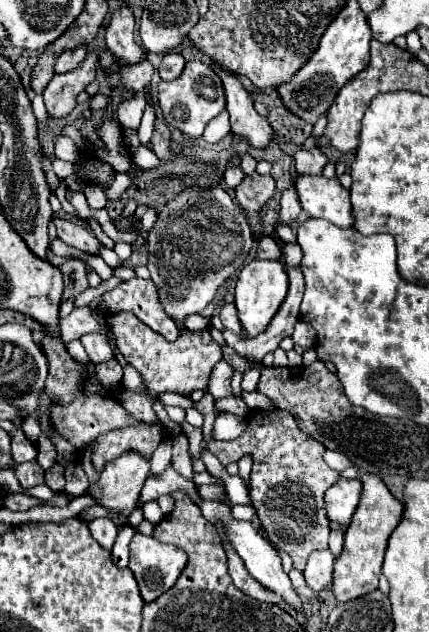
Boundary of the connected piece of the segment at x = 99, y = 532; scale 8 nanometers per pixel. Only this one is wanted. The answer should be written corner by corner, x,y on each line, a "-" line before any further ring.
97,518
89,523
93,538
104,548
111,550
118,534
118,527
107,518

